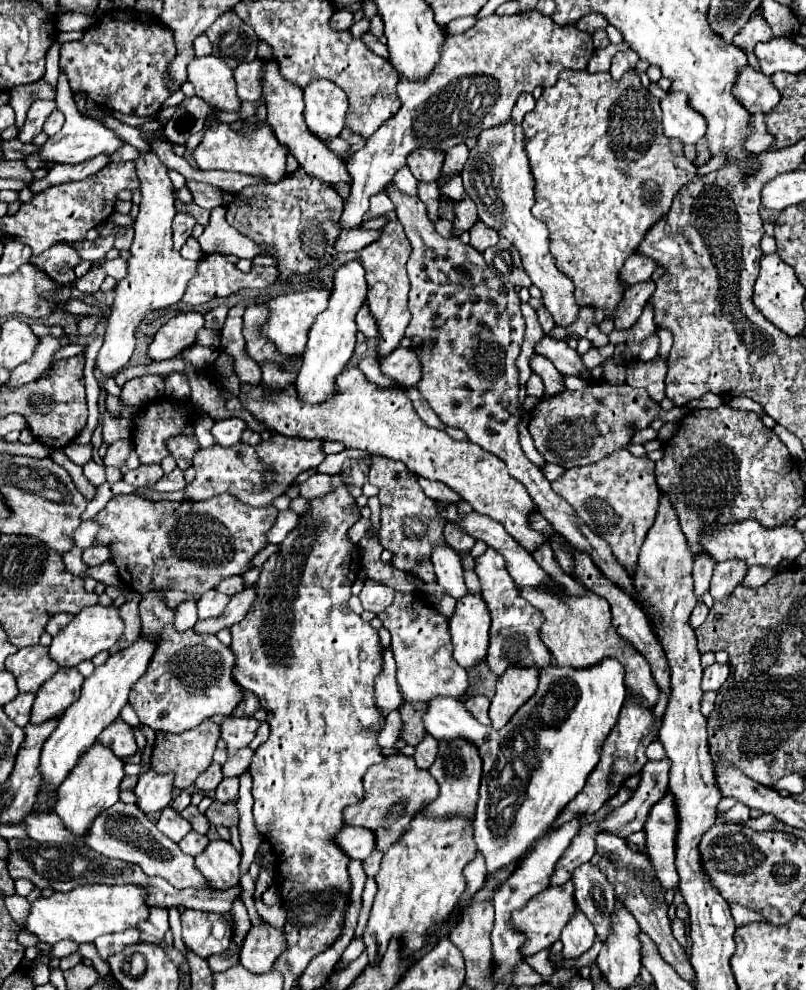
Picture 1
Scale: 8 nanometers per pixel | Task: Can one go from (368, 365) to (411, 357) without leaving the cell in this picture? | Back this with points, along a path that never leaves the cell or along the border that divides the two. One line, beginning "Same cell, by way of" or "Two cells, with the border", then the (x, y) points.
Two cells, with the border (379, 359), (379, 366), (381, 367), (381, 372), (385, 376), (388, 376), (388, 378), (391, 378), (391, 380), (394, 380), (398, 384), (398, 387)

